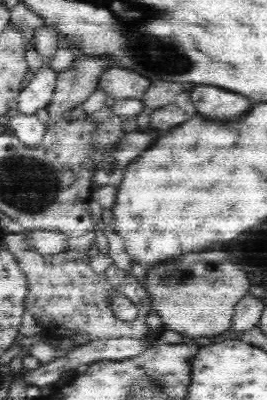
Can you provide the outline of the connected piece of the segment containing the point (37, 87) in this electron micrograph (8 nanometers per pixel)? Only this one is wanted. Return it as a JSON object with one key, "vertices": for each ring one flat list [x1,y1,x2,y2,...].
{"vertices":[[45,63,42,68,30,76,26,87,21,90,17,98,18,113,35,115,40,109,46,108,55,90,57,75,57,71]]}

